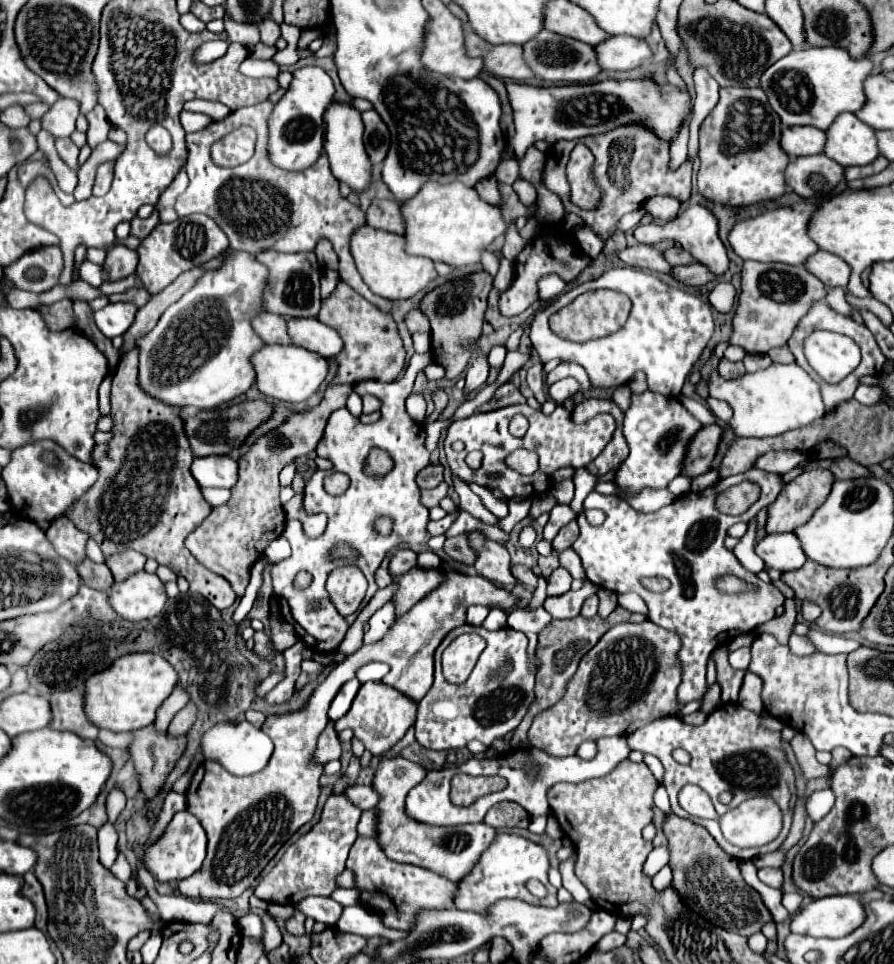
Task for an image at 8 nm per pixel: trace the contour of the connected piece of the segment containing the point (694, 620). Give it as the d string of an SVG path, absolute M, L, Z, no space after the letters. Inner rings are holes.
M750 468L742 474L734 474L734 476L728 476L728 478L720 478L718 482L714 482L712 486L708 486L706 490L698 492L698 494L684 494L680 498L676 498L672 504L656 510L656 512L650 512L650 514L644 514L644 512L636 512L628 502L616 498L616 496L604 496L604 494L598 494L598 492L590 492L588 498L584 500L584 508L582 512L578 514L578 526L580 526L580 536L578 540L572 544L574 552L580 556L582 560L582 566L584 566L584 572L586 572L586 578L590 582L594 582L596 586L600 588L606 588L606 590L612 590L612 592L636 592L644 598L644 602L648 604L650 608L650 620L666 630L672 630L680 636L682 640L682 646L678 650L678 660L680 660L680 666L682 666L682 682L678 686L678 692L676 692L676 700L680 704L688 704L692 700L700 700L706 692L706 662L708 662L708 656L722 644L730 642L732 638L736 638L738 634L746 634L750 630L754 630L758 624L764 624L768 620L772 620L776 616L776 608L784 604L784 596L782 592L772 586L772 584L764 584L762 580L756 578L756 574L744 570L740 566L740 562L736 560L736 556L724 548L724 538L726 538L726 530L736 524L736 522L750 522L754 518L754 514L758 514L762 508L766 508L768 504L772 504L776 500L776 496L780 494L780 490L784 488L784 480L780 474L776 472L766 472L766 470L758 470L758 468ZM742 480L752 480L752 482L758 482L760 488L762 488L762 494L758 498L756 504L750 506L748 512L744 512L742 516L726 516L726 514L720 514L716 508L714 508L714 502L716 502L716 494L718 492L724 492L726 488L742 482ZM590 508L600 508L606 512L606 522L602 526L590 526L588 520L586 520L586 510ZM640 576L664 576L670 580L670 588L666 592L650 592L646 590L642 584L640 584ZM720 576L736 576L740 580L746 580L746 582L752 582L756 586L756 590L752 592L740 592L740 594L728 594L728 592L720 592L716 588L716 578Z

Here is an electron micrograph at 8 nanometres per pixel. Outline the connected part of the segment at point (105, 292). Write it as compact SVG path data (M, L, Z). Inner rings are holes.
M132 274L132 276L128 276L128 278L124 278L124 280L118 280L118 282L102 282L100 286L98 286L98 290L102 292L102 296L110 296L112 292L122 292L122 290L126 290L126 288L132 288L132 286L140 286L142 282L140 282L140 278L136 276L136 274Z

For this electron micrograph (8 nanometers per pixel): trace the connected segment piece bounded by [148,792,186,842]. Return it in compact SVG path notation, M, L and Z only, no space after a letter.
M168 792L166 800L164 800L164 808L162 808L162 812L160 812L160 816L158 816L158 822L156 822L156 826L154 826L152 836L150 836L148 842L154 842L154 840L164 832L166 824L170 822L170 818L172 818L176 812L180 812L180 810L186 810L186 796L184 796L184 794L176 794L176 792Z

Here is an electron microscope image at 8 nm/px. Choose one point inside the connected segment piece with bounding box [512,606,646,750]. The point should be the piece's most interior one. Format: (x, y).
(562, 643)

